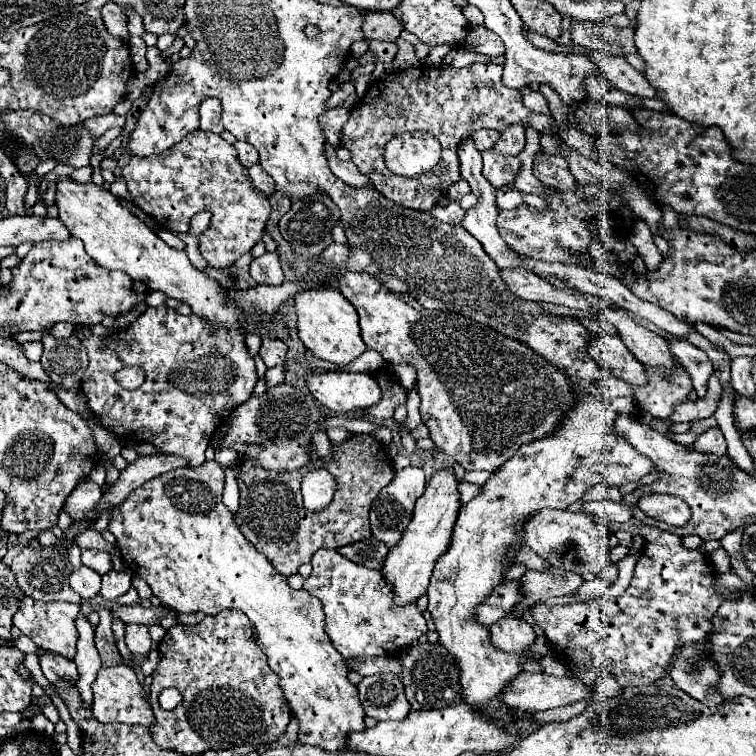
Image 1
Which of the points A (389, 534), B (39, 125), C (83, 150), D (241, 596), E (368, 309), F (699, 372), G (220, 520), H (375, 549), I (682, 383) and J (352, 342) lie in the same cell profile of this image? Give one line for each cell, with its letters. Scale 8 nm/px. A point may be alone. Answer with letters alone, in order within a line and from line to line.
A
B C
D G
E
F
H
I
J

